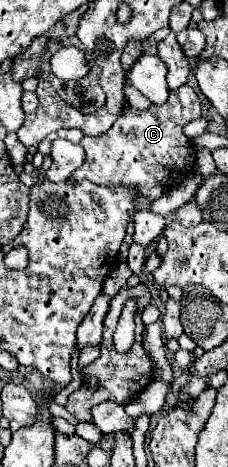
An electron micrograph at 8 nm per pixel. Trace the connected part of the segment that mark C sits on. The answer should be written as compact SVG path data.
M189 84L171 90L169 100L161 106L153 104L149 110L125 108L105 134L81 140L87 158L73 172L71 182L91 180L109 188L137 188L139 196L157 200L169 184L175 184L181 176L189 176L195 168L195 148L183 134L183 126L195 118L201 118L201 102Z

